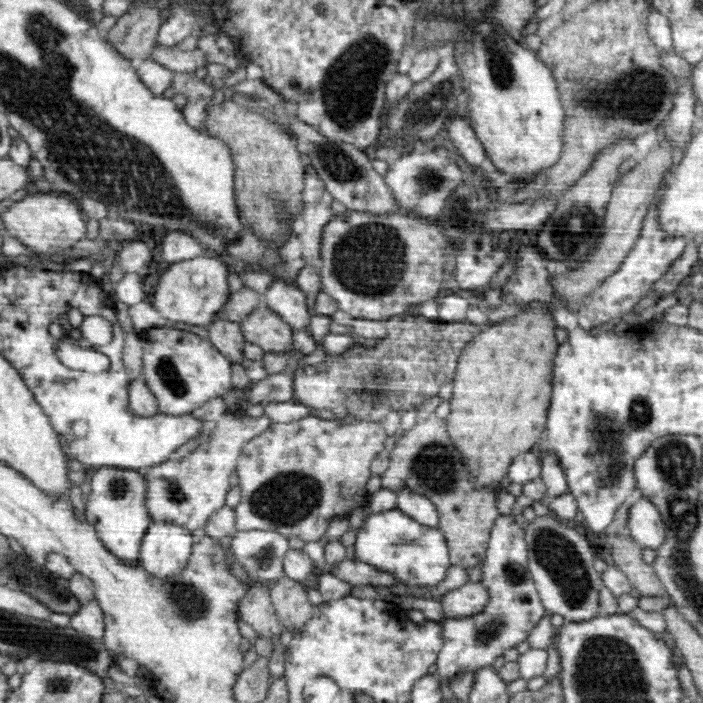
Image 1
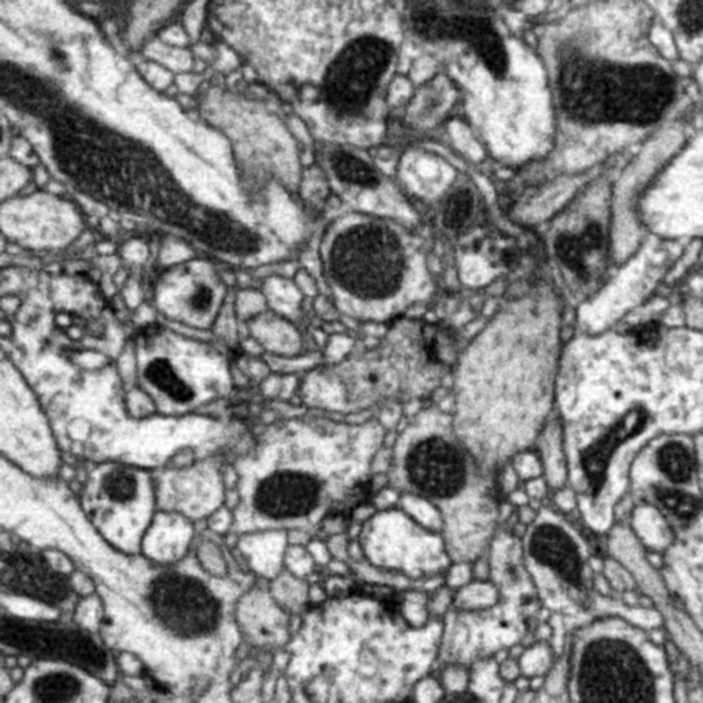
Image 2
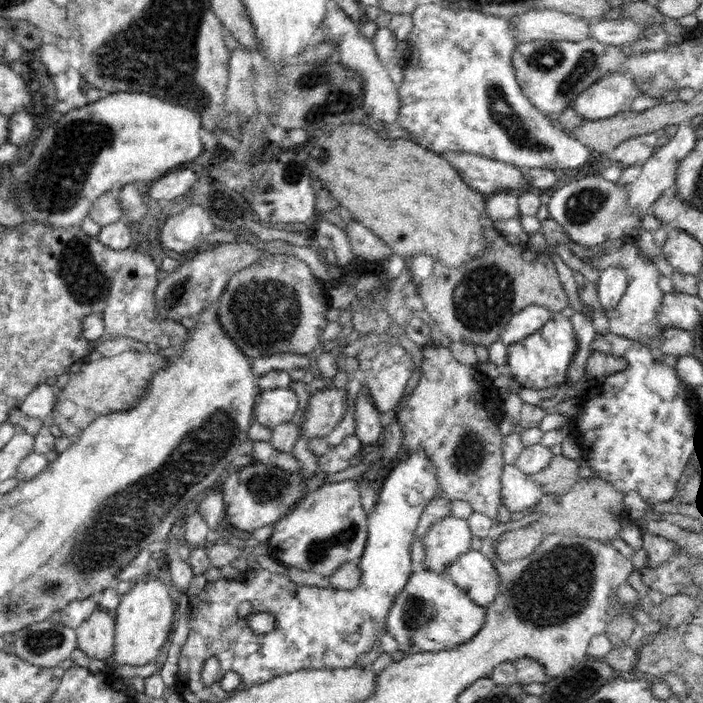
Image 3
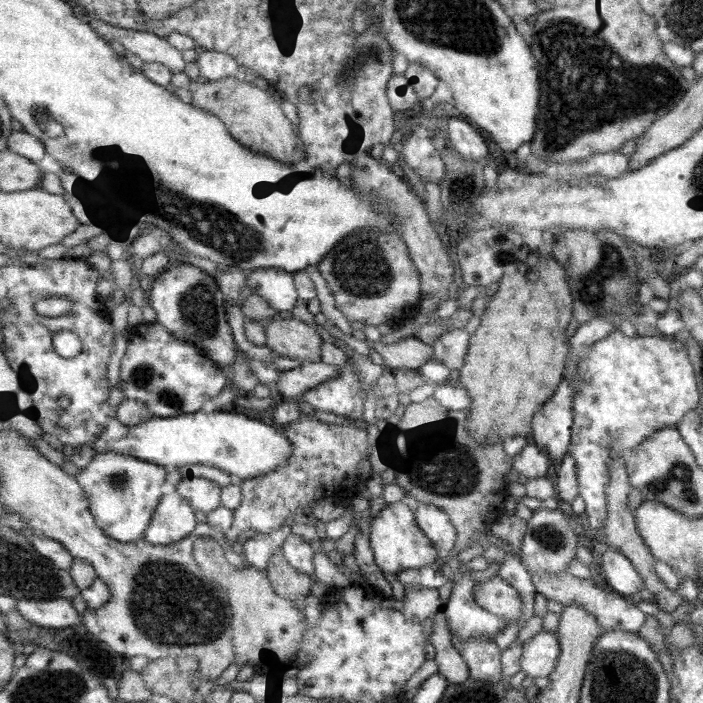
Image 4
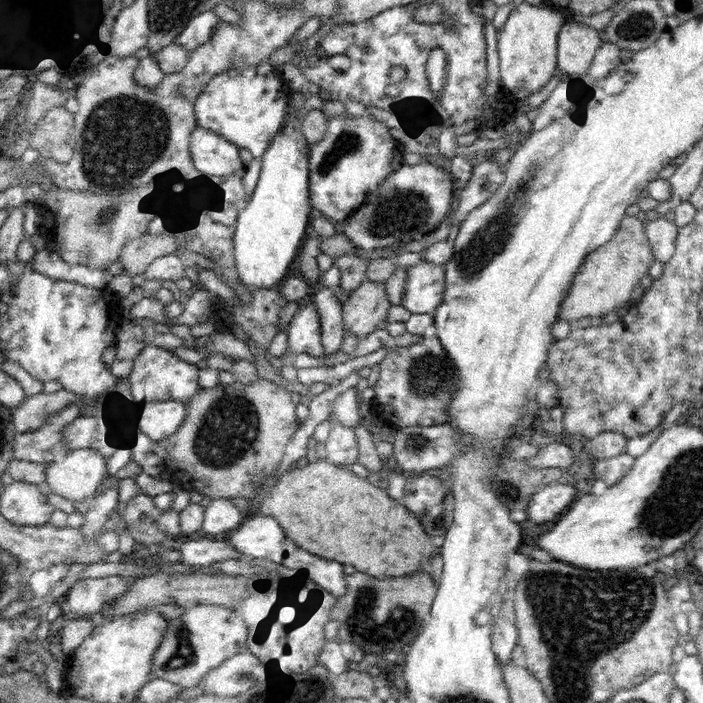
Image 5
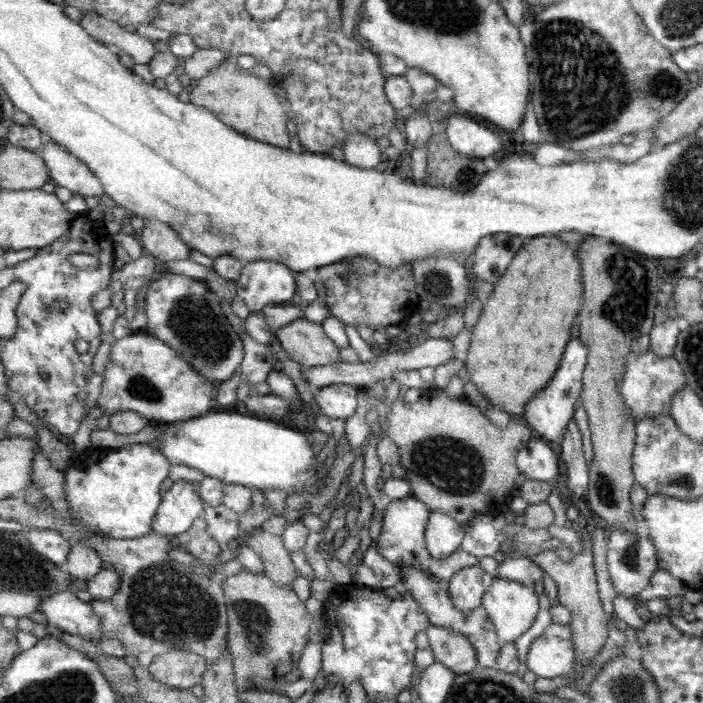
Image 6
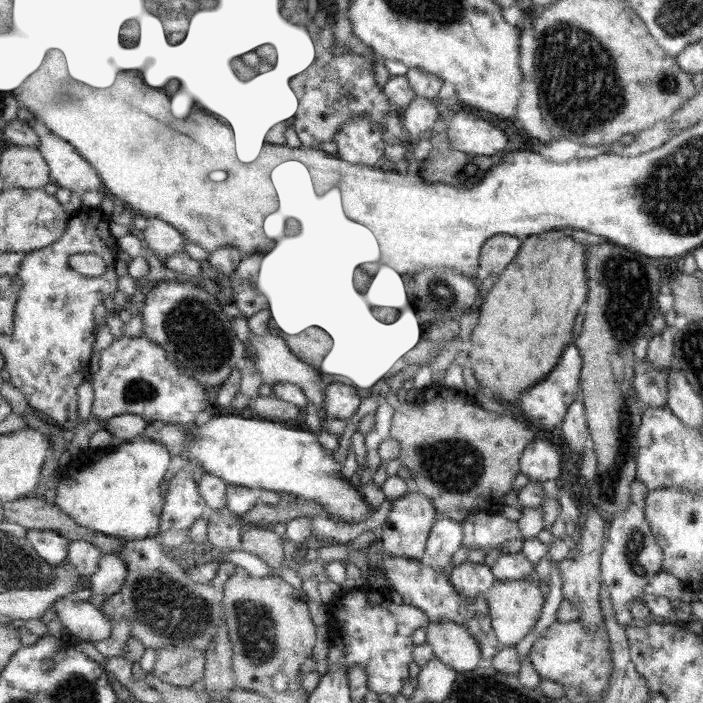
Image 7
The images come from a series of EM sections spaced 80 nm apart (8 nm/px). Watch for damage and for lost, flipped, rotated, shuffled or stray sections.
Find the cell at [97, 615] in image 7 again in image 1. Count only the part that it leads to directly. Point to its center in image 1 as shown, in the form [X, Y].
[15, 602]

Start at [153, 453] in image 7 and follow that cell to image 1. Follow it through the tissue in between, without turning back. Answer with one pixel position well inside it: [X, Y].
[118, 504]

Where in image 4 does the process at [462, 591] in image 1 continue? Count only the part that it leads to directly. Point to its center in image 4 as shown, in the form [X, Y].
[498, 596]

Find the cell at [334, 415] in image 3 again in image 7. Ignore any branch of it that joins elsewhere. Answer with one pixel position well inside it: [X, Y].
[311, 343]

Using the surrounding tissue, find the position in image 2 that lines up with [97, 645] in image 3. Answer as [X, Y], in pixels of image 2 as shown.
[0, 177]

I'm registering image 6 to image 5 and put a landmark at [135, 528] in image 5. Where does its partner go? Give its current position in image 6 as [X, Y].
[554, 541]

